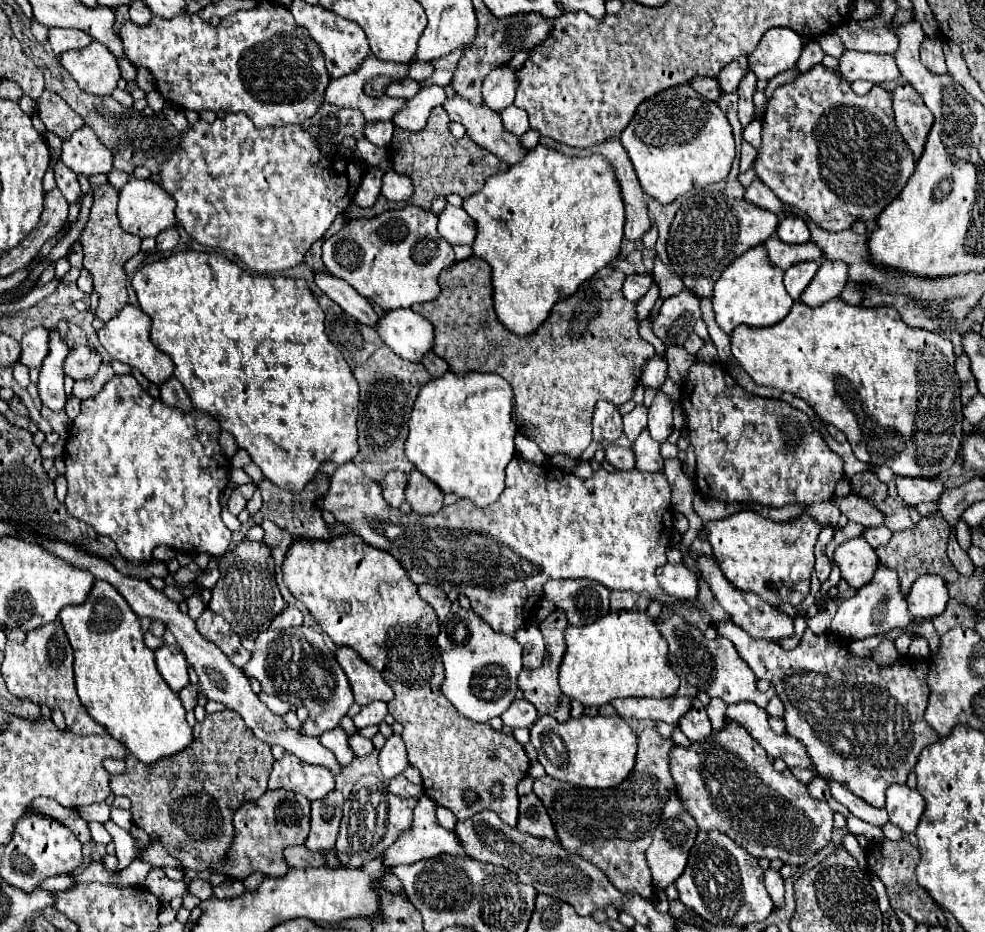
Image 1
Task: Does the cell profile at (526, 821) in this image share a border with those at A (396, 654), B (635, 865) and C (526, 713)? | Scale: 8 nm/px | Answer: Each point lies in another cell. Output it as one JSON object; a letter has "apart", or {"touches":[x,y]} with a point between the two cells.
{"A":{"touches":[518,811]},"B":{"touches":[547,814]},"C":"apart"}

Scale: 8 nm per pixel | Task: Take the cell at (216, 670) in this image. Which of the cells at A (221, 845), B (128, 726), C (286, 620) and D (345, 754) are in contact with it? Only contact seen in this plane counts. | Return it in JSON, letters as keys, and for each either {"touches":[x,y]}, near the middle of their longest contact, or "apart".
{"A":{"touches":[247,727]},"B":{"touches":[120,595]},"C":"apart","D":{"touches":[329,750]}}

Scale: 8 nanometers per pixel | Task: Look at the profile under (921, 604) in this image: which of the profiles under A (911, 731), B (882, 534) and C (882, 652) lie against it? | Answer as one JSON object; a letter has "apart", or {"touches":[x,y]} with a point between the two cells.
{"A":"apart","B":"apart","C":"apart"}

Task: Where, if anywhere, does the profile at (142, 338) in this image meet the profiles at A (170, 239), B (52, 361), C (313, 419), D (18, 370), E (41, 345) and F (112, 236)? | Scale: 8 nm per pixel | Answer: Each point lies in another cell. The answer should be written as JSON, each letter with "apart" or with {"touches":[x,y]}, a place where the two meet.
{"A":"apart","B":"apart","C":{"touches":[153,343]},"D":"apart","E":"apart","F":{"touches":[117,313]}}

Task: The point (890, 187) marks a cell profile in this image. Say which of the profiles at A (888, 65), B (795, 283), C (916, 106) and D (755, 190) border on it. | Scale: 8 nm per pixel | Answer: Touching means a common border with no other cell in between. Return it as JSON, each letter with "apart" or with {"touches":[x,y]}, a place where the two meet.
{"A":{"touches":[840,79]},"B":"apart","C":{"touches":[899,131]},"D":{"touches":[771,189]}}

